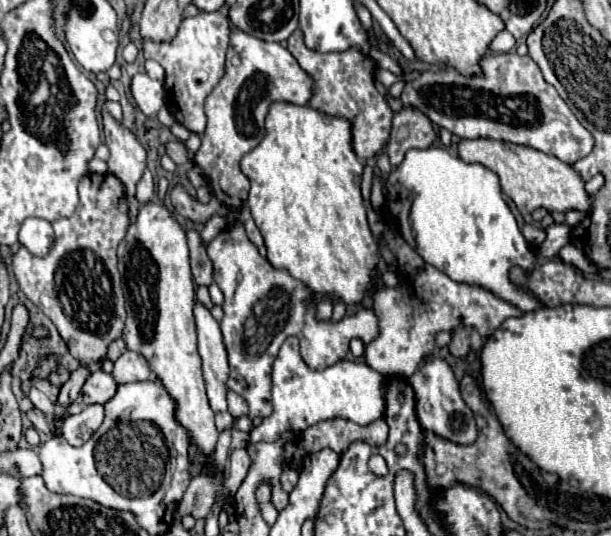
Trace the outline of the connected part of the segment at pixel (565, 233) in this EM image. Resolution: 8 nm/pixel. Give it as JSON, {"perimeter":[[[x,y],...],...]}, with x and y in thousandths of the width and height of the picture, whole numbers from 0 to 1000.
{"perimeter":[[[905,418],[895,425],[895,444],[892,451],[879,463],[879,474],[889,481],[908,481],[912,470],[931,451],[935,425],[925,418]]]}

